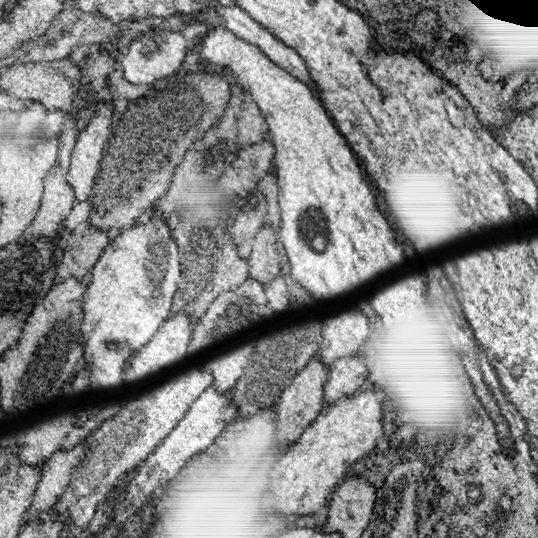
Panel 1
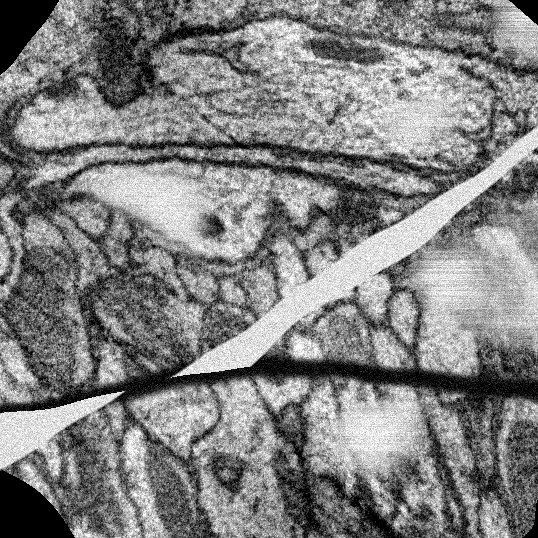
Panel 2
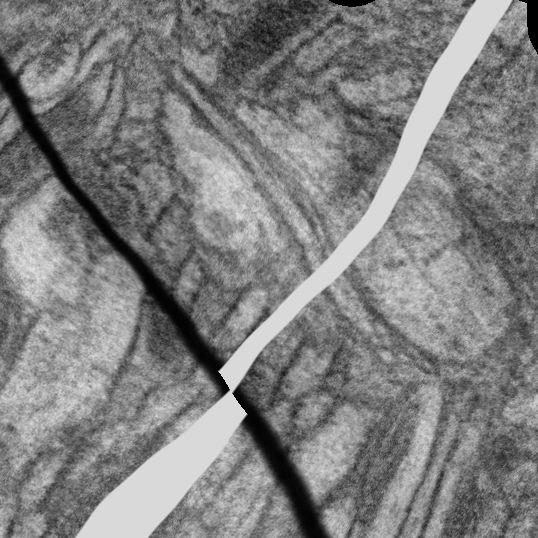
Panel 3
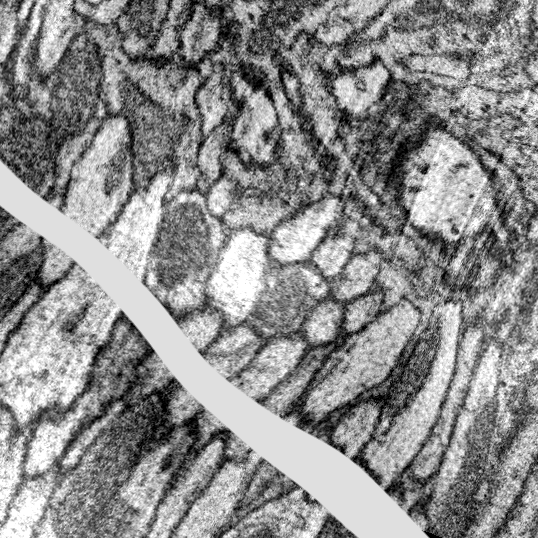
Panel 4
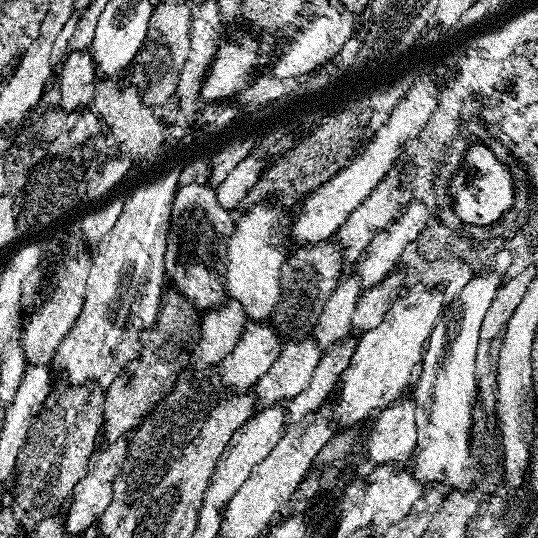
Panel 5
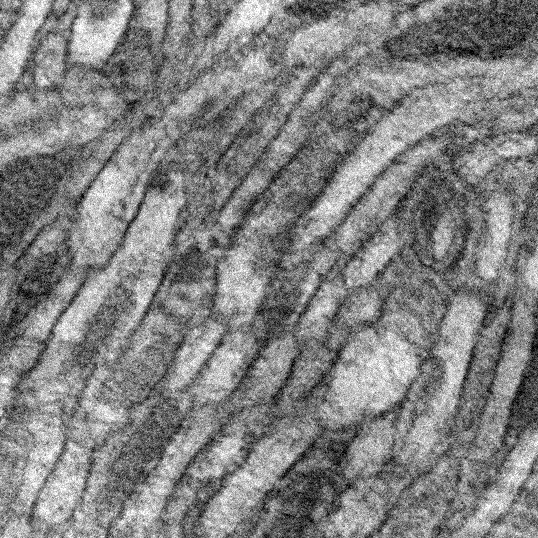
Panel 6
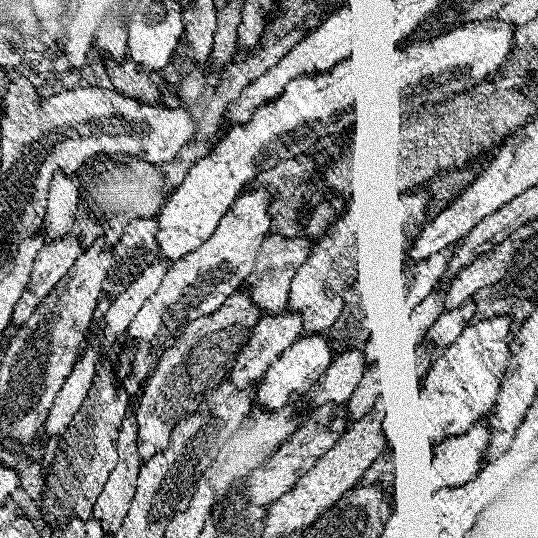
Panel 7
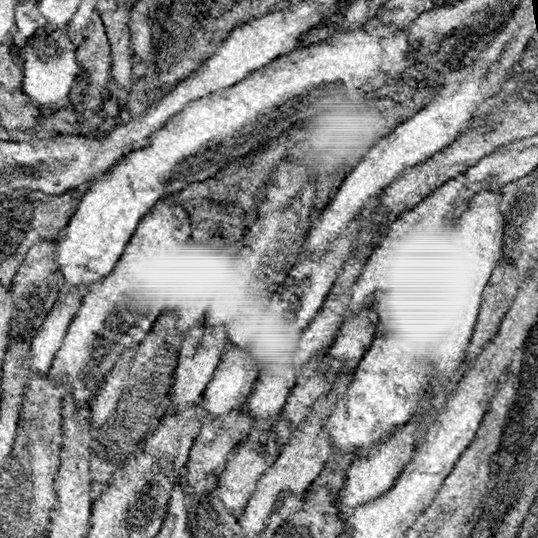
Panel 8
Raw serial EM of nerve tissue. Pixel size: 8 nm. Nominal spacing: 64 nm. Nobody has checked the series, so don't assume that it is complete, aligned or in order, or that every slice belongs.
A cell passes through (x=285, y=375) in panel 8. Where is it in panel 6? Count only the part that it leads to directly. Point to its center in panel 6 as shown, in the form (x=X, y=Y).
(x=270, y=370)

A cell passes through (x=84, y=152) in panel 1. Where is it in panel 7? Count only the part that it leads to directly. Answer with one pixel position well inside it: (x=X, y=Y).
(x=111, y=37)

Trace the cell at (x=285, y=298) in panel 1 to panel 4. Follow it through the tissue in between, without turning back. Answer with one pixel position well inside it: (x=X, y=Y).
(x=218, y=199)

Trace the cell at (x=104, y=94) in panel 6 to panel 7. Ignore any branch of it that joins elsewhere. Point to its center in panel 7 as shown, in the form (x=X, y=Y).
(x=132, y=80)

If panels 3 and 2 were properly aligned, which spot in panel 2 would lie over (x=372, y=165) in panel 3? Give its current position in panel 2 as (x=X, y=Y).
(x=263, y=60)

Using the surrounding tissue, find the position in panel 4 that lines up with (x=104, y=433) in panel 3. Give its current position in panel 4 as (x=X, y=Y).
(x=98, y=412)

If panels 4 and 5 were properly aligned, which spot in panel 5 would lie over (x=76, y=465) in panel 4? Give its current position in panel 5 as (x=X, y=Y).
(x=136, y=446)

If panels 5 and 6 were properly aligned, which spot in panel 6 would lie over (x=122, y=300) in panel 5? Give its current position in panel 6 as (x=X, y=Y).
(x=88, y=343)

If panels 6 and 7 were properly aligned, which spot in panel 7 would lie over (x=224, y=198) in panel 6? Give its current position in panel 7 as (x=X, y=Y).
(x=297, y=230)

